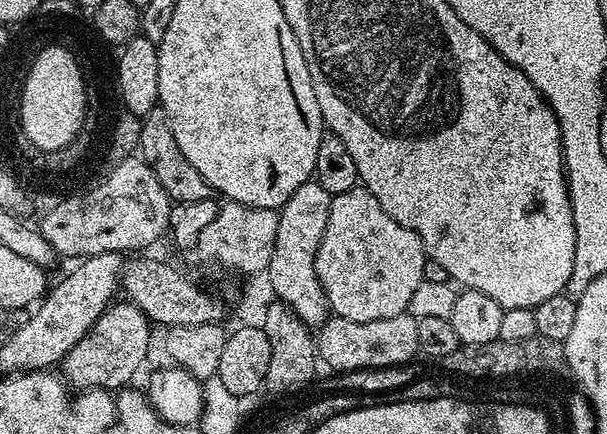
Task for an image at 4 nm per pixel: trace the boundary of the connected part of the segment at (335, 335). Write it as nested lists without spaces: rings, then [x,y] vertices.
[[[409,312],[401,313],[400,315],[392,315],[392,319],[372,319],[368,323],[356,323],[352,319],[344,319],[343,317],[331,316],[316,333],[316,357],[319,362],[322,361],[330,369],[335,369],[338,373],[354,373],[357,369],[386,369],[389,365],[402,365],[405,361],[410,361],[413,357],[419,356],[418,344],[416,343],[416,323],[418,318],[411,317]]]

